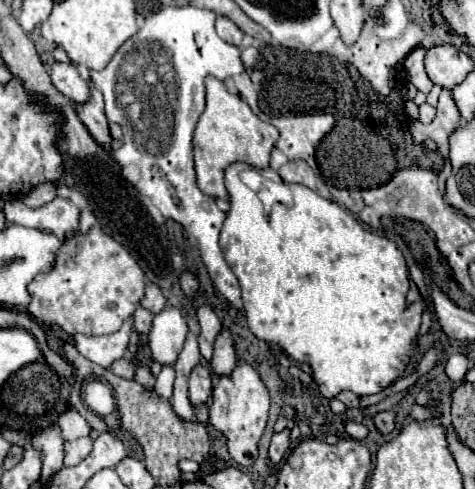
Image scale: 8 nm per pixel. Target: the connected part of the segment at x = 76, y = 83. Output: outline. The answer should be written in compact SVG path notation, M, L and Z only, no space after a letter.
M54 63L50 69L50 77L54 87L68 97L72 103L84 103L88 101L90 95L90 85L78 75L76 65L64 65L64 63Z

